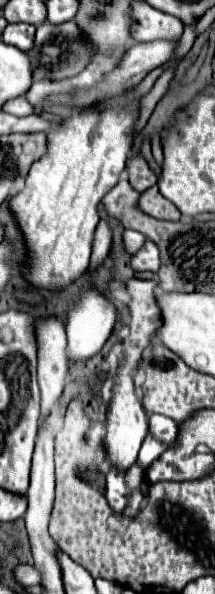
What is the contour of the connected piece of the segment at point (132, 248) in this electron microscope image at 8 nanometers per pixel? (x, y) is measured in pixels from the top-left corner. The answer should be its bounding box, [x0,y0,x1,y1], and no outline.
[124,230,148,254]

